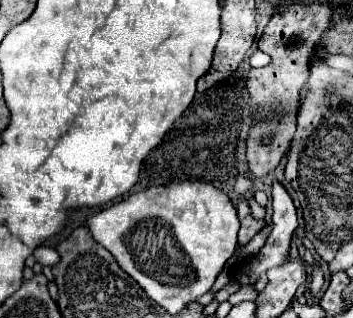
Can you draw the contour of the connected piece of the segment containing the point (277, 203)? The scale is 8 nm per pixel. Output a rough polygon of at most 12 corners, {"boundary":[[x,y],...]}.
{"boundary":[[280,183],[272,189],[268,241],[240,271],[240,285],[290,261],[296,207]]}

